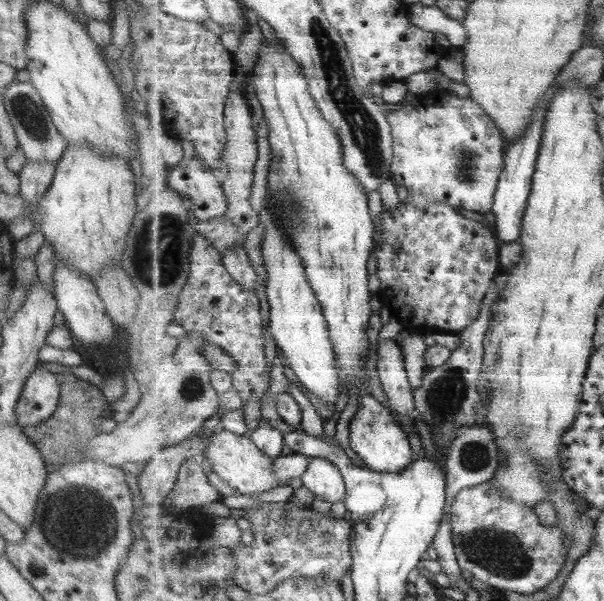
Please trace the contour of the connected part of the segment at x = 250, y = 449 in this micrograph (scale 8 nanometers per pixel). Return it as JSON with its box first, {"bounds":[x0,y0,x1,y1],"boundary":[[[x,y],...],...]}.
{"bounds":[205,428,280,496],"boundary":[[[219,428],[210,438],[210,445],[205,456],[211,463],[212,470],[237,493],[255,496],[280,486],[274,471],[275,460],[262,451],[250,436],[241,436],[225,428]]]}

